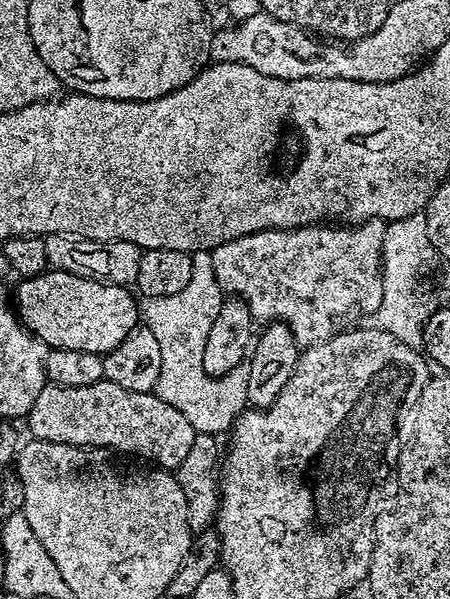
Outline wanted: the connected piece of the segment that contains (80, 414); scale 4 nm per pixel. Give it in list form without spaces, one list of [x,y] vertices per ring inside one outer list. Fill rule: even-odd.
[[[101,380],[89,387],[61,387],[50,383],[44,385],[41,395],[28,411],[25,424],[31,432],[30,436],[36,441],[49,443],[65,443],[88,449],[106,449],[112,454],[128,453],[131,457],[140,457],[140,462],[150,463],[152,466],[168,471],[178,470],[181,459],[189,455],[189,447],[193,447],[195,428],[177,407],[169,407],[154,391],[138,393],[125,391],[125,387],[117,387],[117,383]]]

